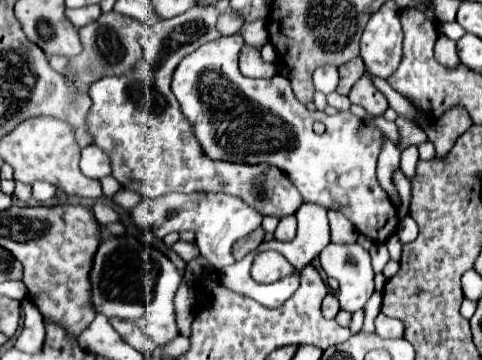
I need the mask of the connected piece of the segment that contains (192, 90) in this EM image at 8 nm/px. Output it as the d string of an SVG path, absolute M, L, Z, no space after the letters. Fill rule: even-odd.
M231 35L231 37L221 37L219 41L211 41L211 43L205 43L201 45L197 51L193 51L191 55L187 55L175 69L173 73L173 81L171 81L171 91L173 95L177 97L179 101L179 107L181 111L187 115L187 119L191 121L191 127L193 127L193 135L197 139L197 143L201 145L201 149L205 151L205 155L209 159L219 159L219 161L237 161L237 163L251 163L251 165L257 165L257 163L269 163L269 165L275 165L279 167L281 171L285 171L289 175L289 179L299 187L301 195L305 201L313 201L313 203L319 203L319 205L325 205L327 209L333 209L333 211L341 211L353 225L355 229L365 235L367 239L375 241L375 243L387 243L387 239L397 231L397 207L393 205L393 201L389 199L387 191L381 189L379 181L377 181L377 175L375 175L375 167L377 167L377 157L379 157L379 151L381 151L381 131L375 129L375 127L367 127L363 125L363 121L359 121L359 117L355 117L353 113L337 113L337 115L325 115L323 111L309 111L303 103L299 103L291 91L291 83L289 79L283 79L279 73L273 75L271 79L251 79L251 77L245 77L241 75L239 67L237 67L237 59L239 59L239 49L243 47L243 39L241 35ZM313 121L321 121L325 123L325 133L317 135L313 131Z

